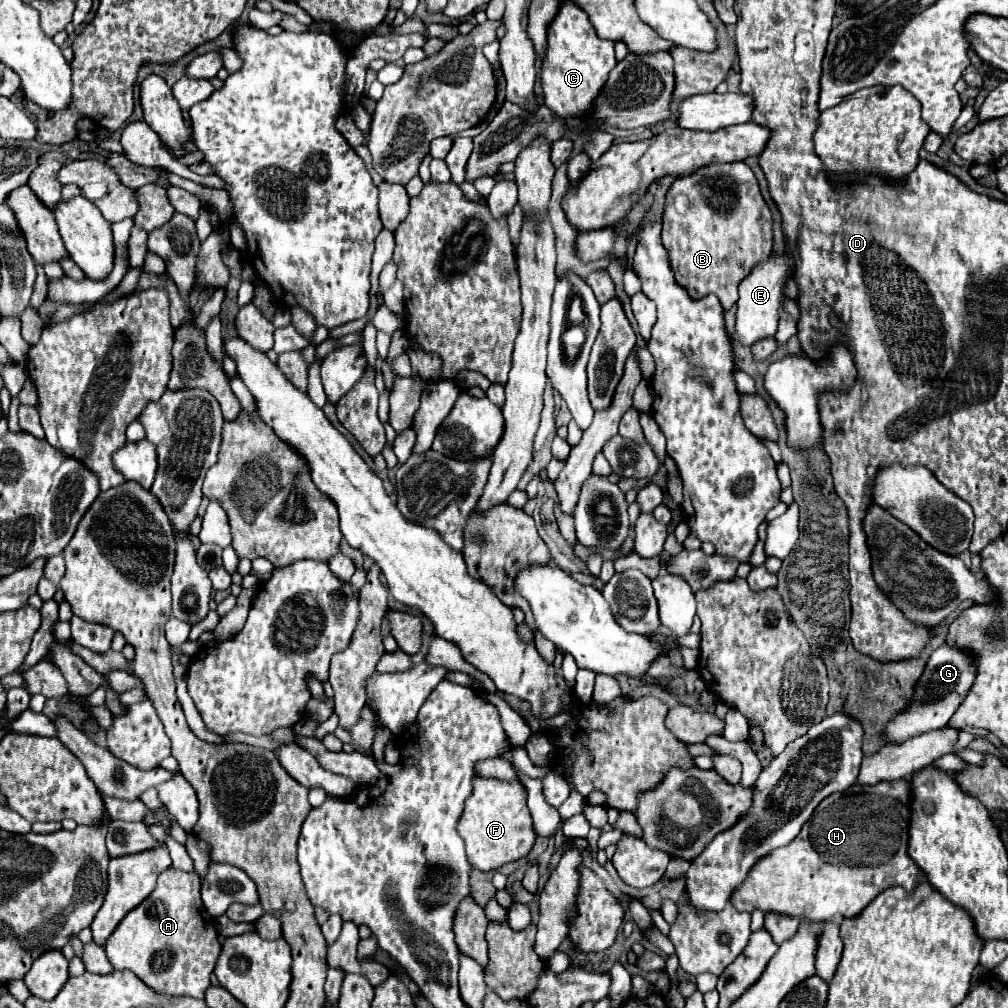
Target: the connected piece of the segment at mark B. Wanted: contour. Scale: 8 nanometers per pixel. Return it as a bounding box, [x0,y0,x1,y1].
[663,162,773,310]

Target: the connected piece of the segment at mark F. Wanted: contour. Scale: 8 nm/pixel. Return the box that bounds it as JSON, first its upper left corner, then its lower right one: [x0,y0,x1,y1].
[457,778,535,872]

